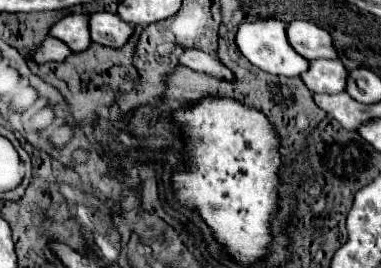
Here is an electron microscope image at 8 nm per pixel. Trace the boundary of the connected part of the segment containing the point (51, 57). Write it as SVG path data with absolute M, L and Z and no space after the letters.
M48 36L48 38L44 38L44 42L30 54L30 60L32 60L34 64L62 62L68 54L70 54L70 48L68 48L64 42Z

